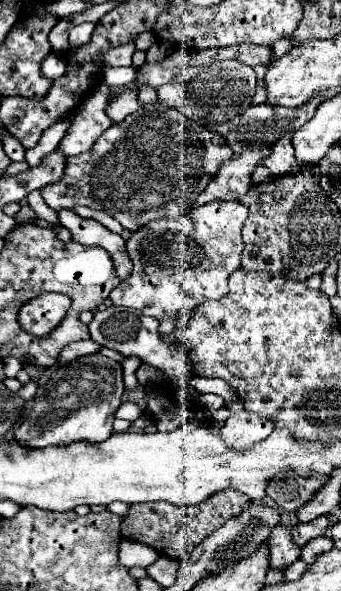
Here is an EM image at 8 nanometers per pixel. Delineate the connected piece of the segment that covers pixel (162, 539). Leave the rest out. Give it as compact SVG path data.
M219 491L217 495L209 497L205 503L193 505L193 507L177 507L173 503L137 503L131 507L127 519L121 523L121 535L131 541L145 543L153 547L159 555L187 561L191 551L209 537L215 529L219 529L227 519L239 515L245 507L251 505L251 499L245 499L245 495L237 491Z

